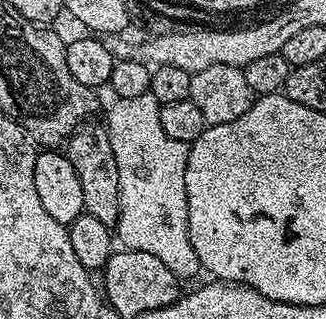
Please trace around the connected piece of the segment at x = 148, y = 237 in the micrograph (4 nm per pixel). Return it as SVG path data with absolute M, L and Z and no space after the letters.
M151 92L137 95L137 99L115 99L112 102L105 128L109 143L113 143L117 180L121 182L118 244L124 249L149 251L149 255L161 259L175 277L195 277L201 273L201 266L189 239L185 191L185 167L190 144L161 131L159 100Z

